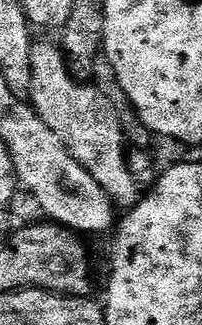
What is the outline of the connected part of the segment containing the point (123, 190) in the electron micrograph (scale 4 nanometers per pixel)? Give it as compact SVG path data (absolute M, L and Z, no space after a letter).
M36 41L31 47L31 60L29 101L41 120L57 132L67 151L84 166L89 176L93 176L93 180L97 180L97 184L101 184L116 207L134 206L141 197L141 191L127 167L128 151L123 150L123 126L119 123L118 112L111 107L112 99L101 93L95 84L76 80L68 72L63 51L56 43L54 46L51 42Z

